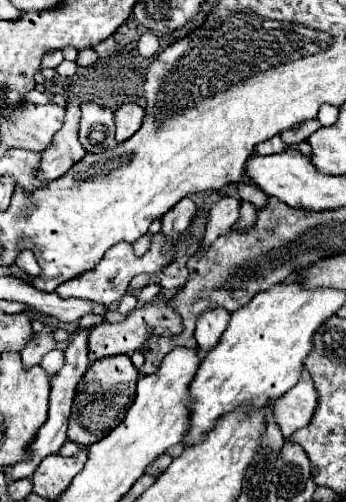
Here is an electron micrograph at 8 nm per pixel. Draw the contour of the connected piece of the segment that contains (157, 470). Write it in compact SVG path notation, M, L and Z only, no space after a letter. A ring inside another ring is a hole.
M162 454L162 458L156 458L148 468L146 468L146 474L150 476L160 476L172 462L172 456L170 454Z

